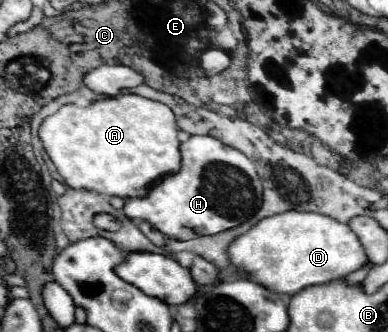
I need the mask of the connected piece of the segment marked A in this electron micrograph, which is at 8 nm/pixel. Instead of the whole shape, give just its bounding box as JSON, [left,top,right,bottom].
[39,92,179,198]

